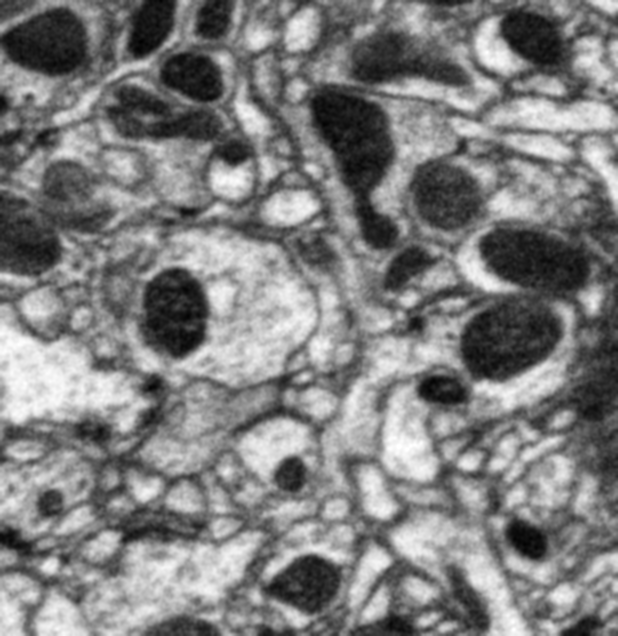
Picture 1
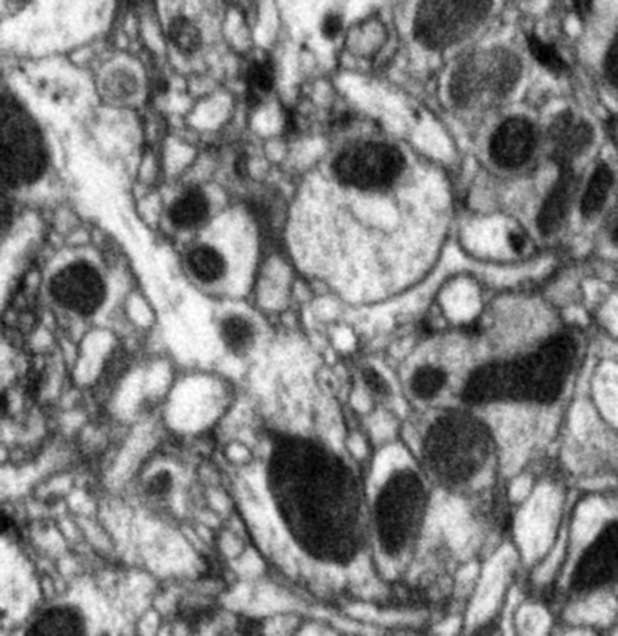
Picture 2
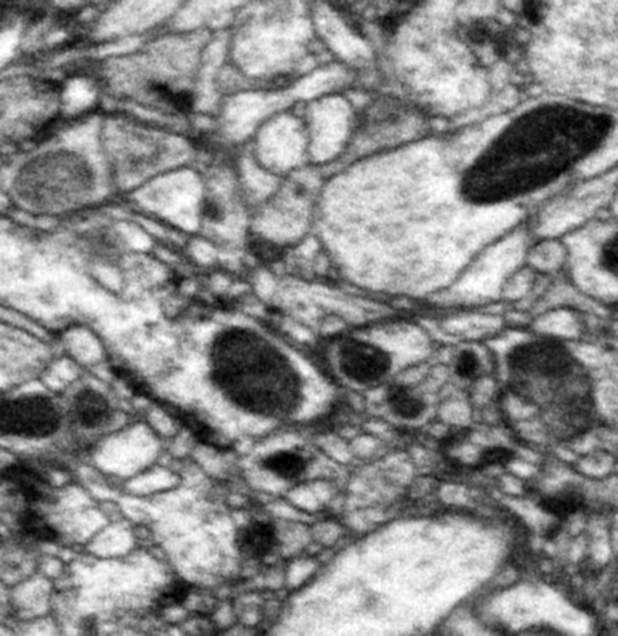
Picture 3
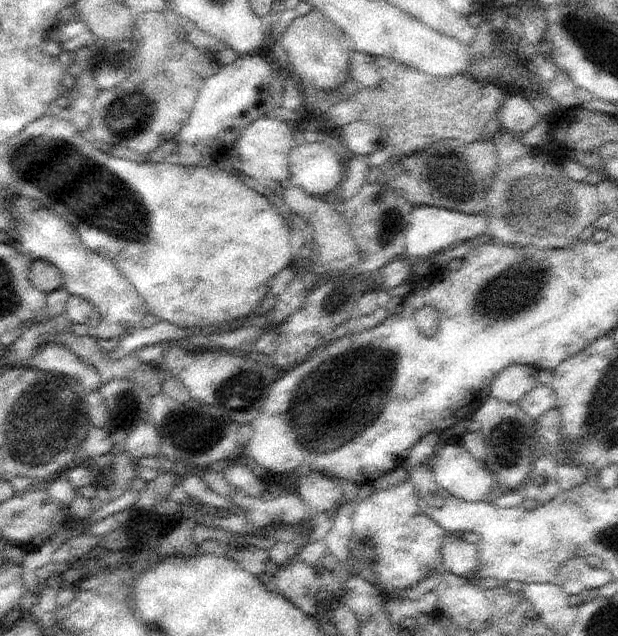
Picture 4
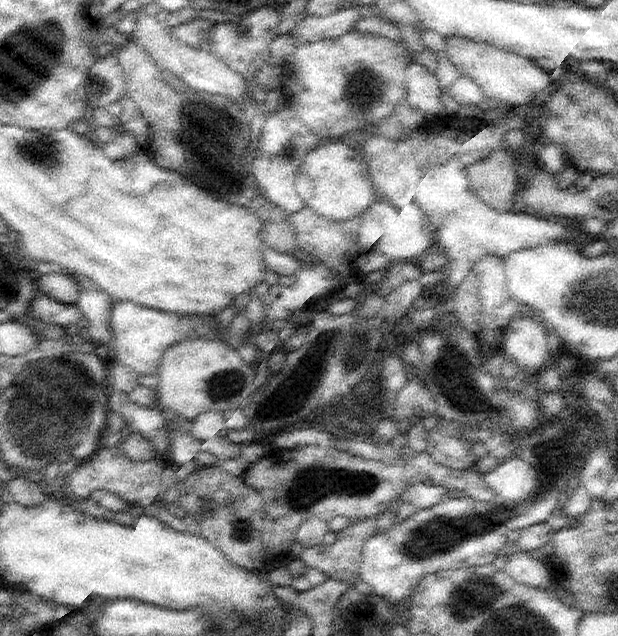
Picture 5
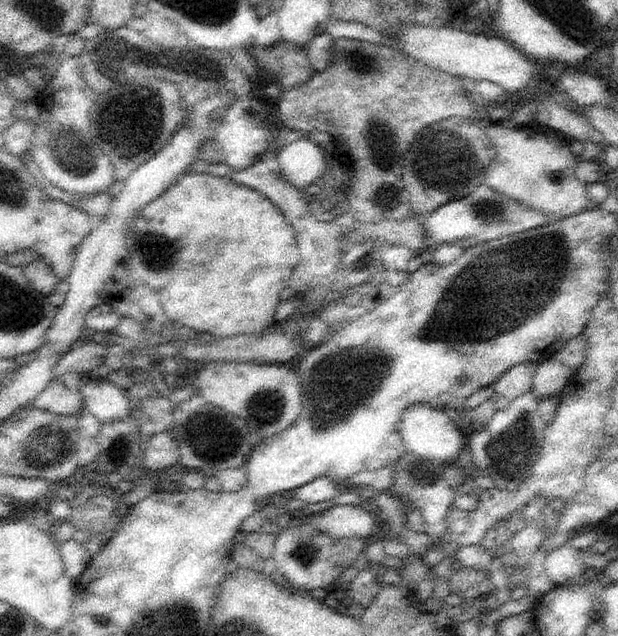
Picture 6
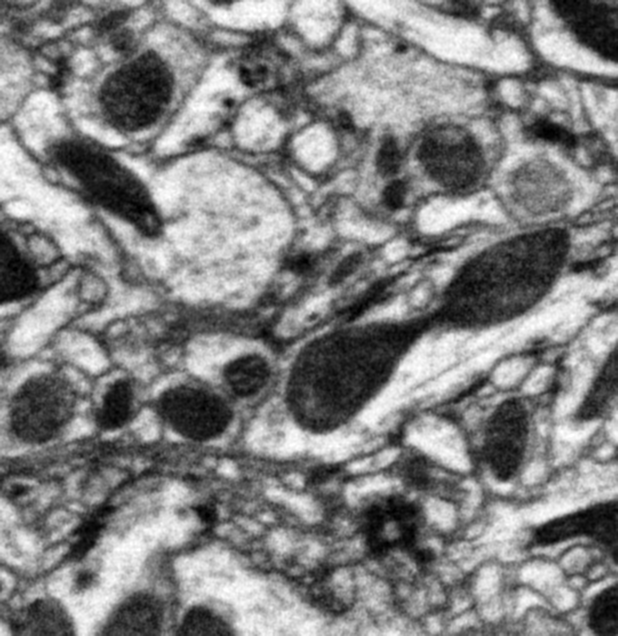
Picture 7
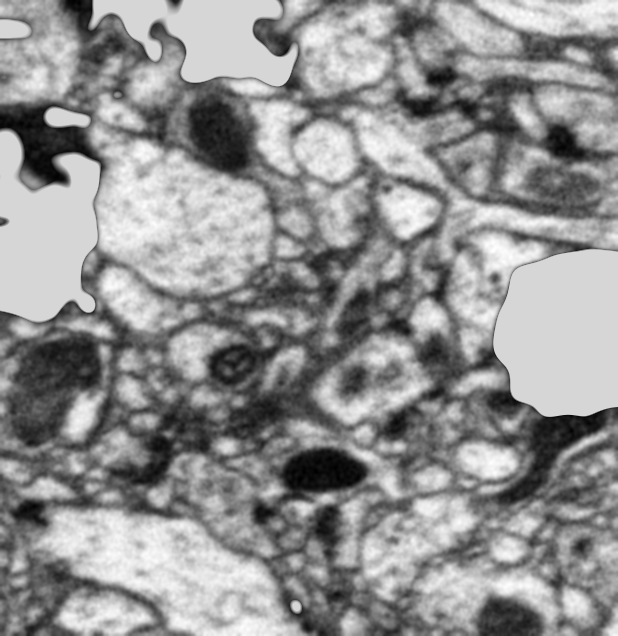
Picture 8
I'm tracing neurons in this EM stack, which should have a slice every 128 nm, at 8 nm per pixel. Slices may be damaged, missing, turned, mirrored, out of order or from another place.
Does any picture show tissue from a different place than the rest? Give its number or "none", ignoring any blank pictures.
none

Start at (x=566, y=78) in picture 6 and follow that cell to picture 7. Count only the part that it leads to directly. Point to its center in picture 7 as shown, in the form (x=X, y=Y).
(x=603, y=103)

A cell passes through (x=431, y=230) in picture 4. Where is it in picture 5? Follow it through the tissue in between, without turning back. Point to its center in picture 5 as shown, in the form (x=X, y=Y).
(x=400, y=229)

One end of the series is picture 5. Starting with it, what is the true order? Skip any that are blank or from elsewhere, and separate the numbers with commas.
5, 8, 3, 4, 7, 6, 2, 1

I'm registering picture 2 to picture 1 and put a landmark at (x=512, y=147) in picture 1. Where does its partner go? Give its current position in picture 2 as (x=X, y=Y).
(x=505, y=511)

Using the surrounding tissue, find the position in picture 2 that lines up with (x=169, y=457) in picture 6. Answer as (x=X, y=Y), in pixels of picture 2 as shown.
(x=174, y=160)

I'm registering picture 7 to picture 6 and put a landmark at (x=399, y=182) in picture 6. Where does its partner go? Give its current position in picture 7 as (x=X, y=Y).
(x=402, y=173)

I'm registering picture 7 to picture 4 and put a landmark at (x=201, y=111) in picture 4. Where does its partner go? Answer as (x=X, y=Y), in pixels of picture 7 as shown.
(x=206, y=89)

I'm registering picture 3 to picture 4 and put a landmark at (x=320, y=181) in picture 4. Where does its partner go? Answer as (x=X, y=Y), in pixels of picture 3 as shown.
(x=281, y=155)

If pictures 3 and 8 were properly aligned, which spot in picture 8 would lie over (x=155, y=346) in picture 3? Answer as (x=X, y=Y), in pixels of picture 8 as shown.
(x=443, y=351)

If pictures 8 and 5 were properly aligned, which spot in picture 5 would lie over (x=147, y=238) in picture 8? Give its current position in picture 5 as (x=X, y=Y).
(x=144, y=262)

